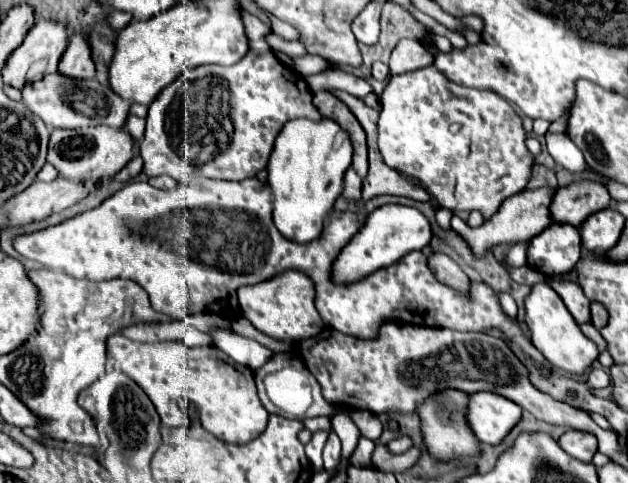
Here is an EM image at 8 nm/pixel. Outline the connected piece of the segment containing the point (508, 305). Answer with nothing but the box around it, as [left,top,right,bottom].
[498,292,518,319]

